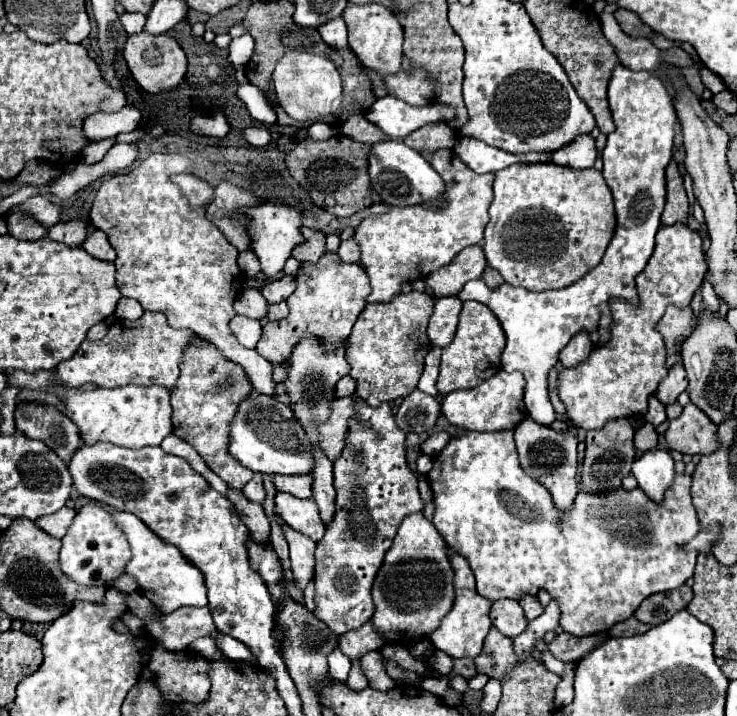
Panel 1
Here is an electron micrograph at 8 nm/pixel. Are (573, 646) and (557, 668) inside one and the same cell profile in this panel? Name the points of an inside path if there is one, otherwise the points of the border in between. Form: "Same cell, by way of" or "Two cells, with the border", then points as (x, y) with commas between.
Two cells, with the border (548, 650), (550, 651), (550, 653), (552, 653), (554, 657), (559, 659), (559, 661), (562, 661), (566, 664)

